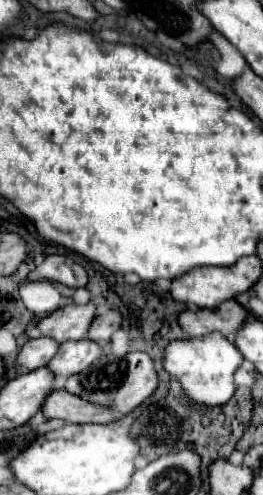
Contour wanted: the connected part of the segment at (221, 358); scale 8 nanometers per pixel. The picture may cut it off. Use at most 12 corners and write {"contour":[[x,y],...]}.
{"contour":[[222,334],[172,340],[164,370],[204,406],[232,398],[242,356]]}

